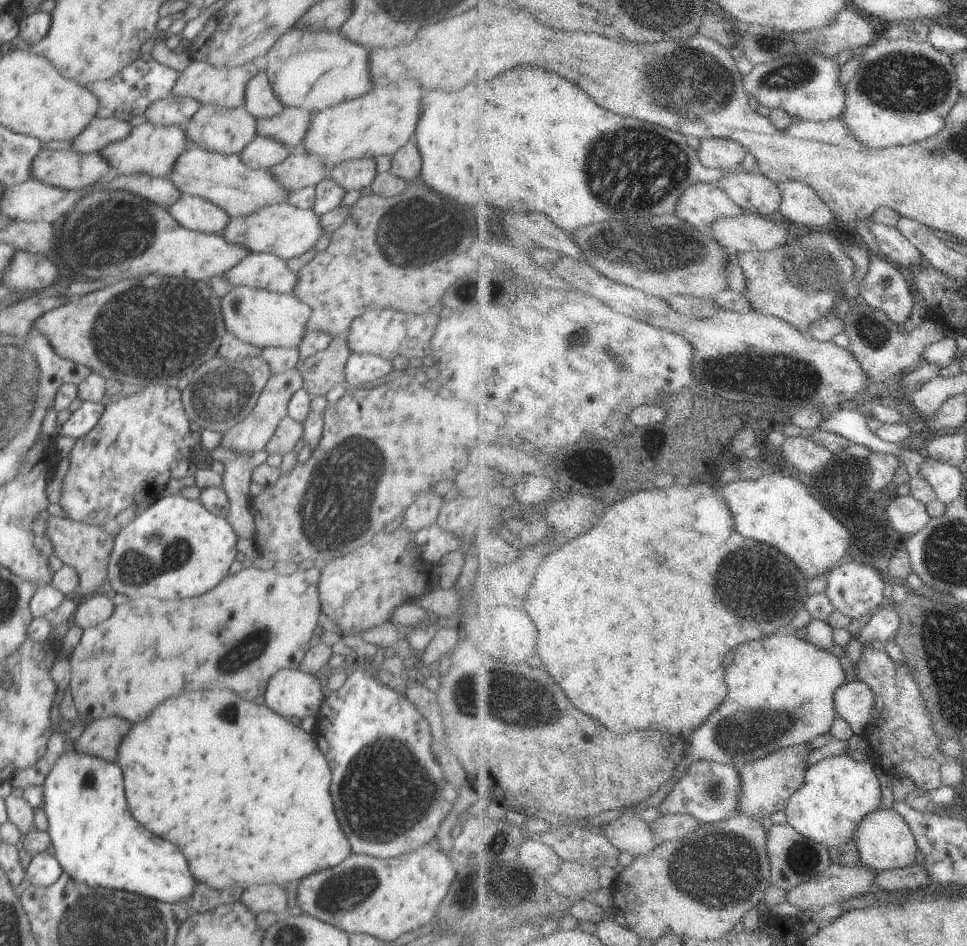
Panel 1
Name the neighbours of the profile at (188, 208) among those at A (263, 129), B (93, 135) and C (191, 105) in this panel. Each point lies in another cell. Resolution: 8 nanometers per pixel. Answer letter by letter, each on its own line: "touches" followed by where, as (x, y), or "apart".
A: apart
B: apart
C: apart

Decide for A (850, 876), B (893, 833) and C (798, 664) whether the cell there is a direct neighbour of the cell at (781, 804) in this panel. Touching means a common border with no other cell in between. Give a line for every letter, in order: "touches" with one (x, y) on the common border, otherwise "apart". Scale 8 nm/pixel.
A: apart
B: apart
C: touches (776, 752)

